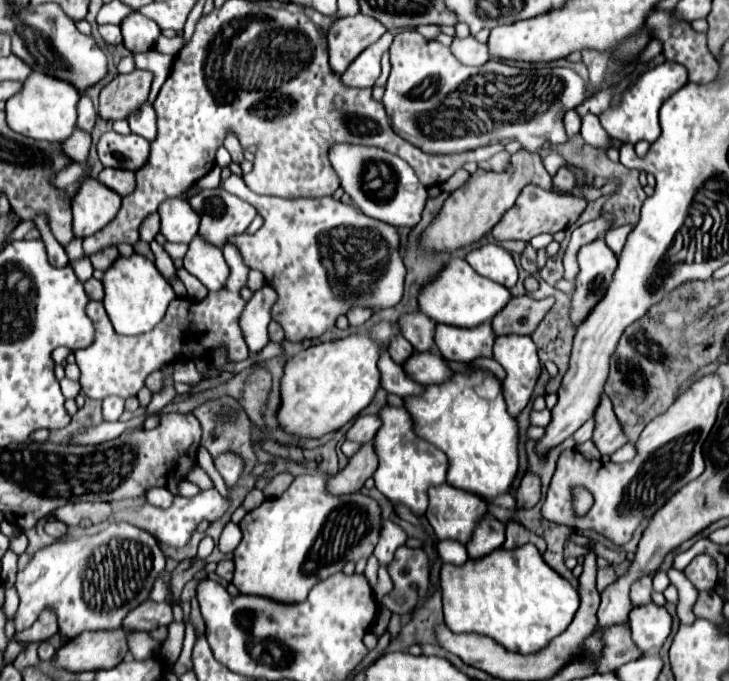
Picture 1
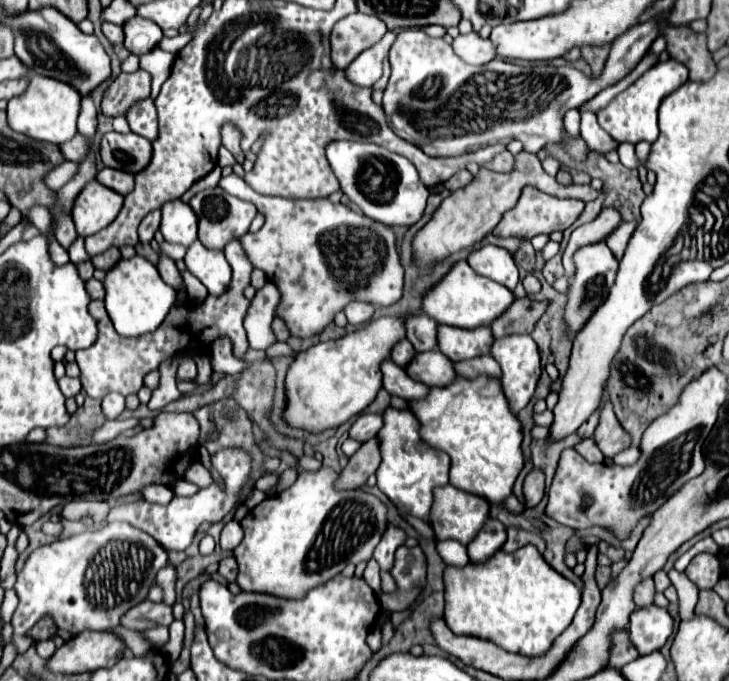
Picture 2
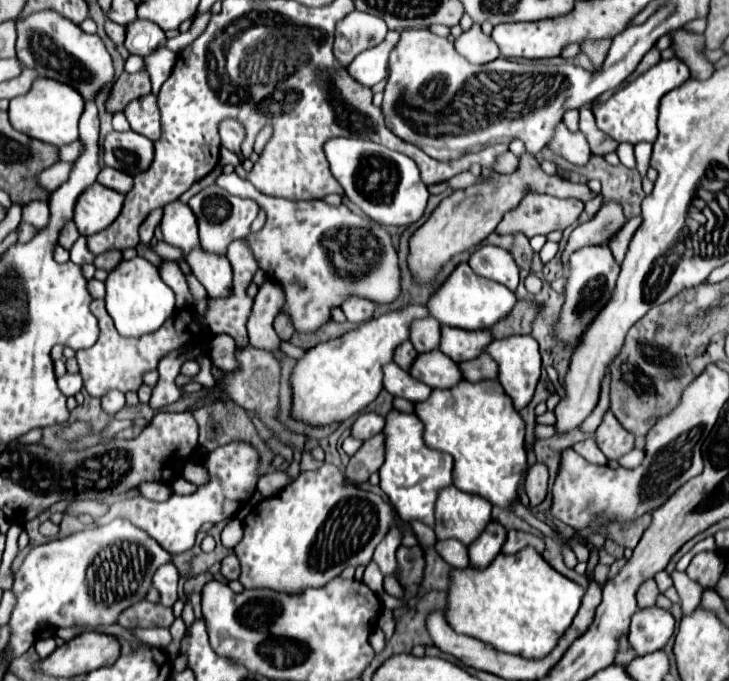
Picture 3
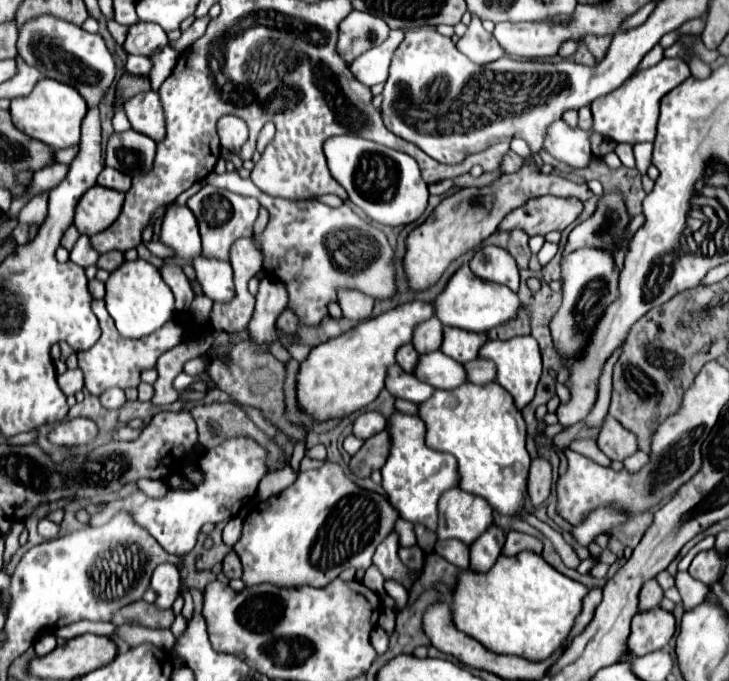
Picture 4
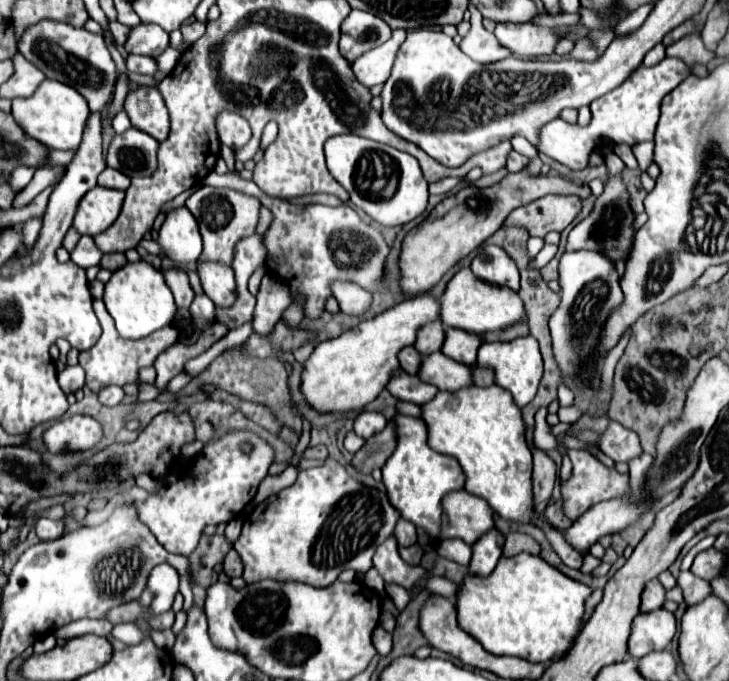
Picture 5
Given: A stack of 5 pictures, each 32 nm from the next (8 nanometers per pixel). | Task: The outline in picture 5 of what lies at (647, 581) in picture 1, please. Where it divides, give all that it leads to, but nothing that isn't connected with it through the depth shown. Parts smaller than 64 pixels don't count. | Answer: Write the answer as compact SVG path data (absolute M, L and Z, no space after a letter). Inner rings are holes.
M650 580L648 588L644 588L644 600L640 612L654 612L662 608L666 602L666 588L658 580Z

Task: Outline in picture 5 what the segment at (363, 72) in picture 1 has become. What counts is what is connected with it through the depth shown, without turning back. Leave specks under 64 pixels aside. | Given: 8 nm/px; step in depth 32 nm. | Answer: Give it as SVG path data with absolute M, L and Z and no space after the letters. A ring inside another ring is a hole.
M394 30L392 38L388 42L376 46L376 48L364 52L360 58L356 58L352 62L352 70L358 78L358 82L364 84L366 88L384 84L392 72L396 54L404 40L406 40L406 30Z

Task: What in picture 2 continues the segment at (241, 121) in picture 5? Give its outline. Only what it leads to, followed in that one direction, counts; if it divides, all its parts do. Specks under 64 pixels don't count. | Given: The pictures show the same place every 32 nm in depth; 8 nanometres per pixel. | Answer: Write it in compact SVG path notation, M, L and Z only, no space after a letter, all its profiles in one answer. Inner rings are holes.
M224 124L222 126L222 146L226 146L236 156L236 160L242 164L244 154L240 150L240 140L242 140L242 132L234 124Z

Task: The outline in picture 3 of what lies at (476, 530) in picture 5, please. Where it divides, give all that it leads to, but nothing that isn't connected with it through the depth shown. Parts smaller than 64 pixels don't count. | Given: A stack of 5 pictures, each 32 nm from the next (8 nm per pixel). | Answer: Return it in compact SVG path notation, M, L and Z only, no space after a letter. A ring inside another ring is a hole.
M456 486L444 488L436 500L436 536L438 540L456 538L472 544L492 520L492 504L482 496L468 494Z

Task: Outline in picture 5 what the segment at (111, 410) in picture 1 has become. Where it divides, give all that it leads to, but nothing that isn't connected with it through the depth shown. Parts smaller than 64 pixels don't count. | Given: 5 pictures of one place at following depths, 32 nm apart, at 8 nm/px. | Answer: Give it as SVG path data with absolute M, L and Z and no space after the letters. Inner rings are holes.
M106 386L98 392L98 400L104 406L116 406L116 404L120 404L122 398L124 398L124 390L120 386Z

